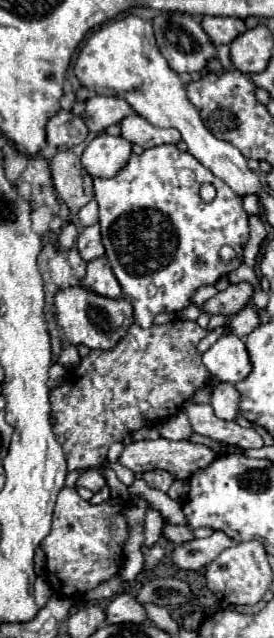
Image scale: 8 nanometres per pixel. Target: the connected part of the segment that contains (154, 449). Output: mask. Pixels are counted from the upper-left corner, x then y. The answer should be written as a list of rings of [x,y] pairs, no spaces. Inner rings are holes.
[[[159,438],[159,440],[141,440],[141,442],[131,442],[129,446],[125,446],[119,462],[133,470],[133,472],[149,472],[149,470],[167,470],[171,472],[177,480],[185,480],[189,478],[195,470],[201,470],[205,466],[209,466],[215,458],[215,450],[211,450],[209,446],[203,444],[193,444],[189,440],[167,440],[167,438]]]

